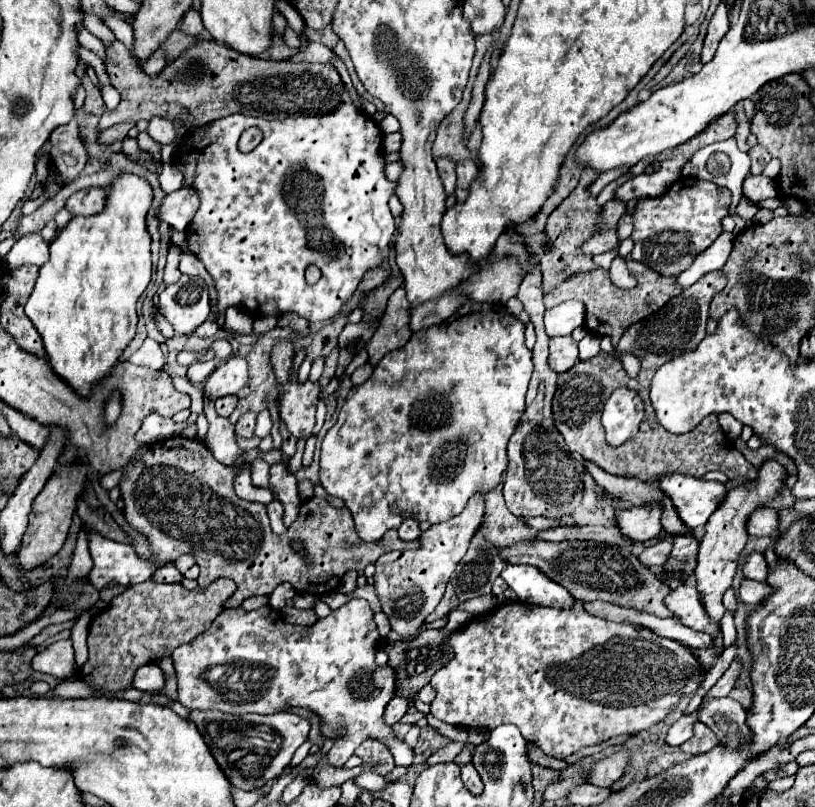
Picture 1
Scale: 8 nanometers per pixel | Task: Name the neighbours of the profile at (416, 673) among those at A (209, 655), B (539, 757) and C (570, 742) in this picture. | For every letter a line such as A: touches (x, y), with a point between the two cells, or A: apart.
A: touches (393, 677)
B: apart
C: touches (448, 661)

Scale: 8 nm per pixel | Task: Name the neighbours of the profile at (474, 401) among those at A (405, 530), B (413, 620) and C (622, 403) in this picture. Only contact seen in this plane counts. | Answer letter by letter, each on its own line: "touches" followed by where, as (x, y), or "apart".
A: touches (409, 519)
B: touches (462, 509)
C: apart

